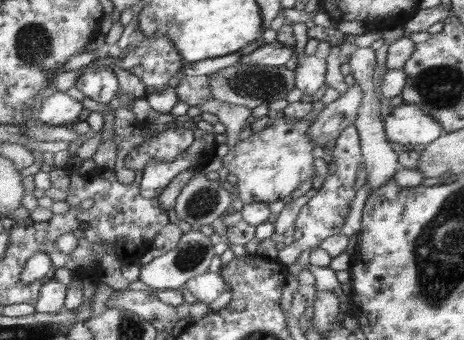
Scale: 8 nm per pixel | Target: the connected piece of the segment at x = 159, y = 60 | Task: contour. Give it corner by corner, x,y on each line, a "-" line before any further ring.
160,36
159,38
144,39
141,43
133,46
125,58
119,60
122,69
138,76
144,86
156,88
159,92
164,92
168,88
168,82
176,76
182,74
185,60
179,54
177,46
169,38

